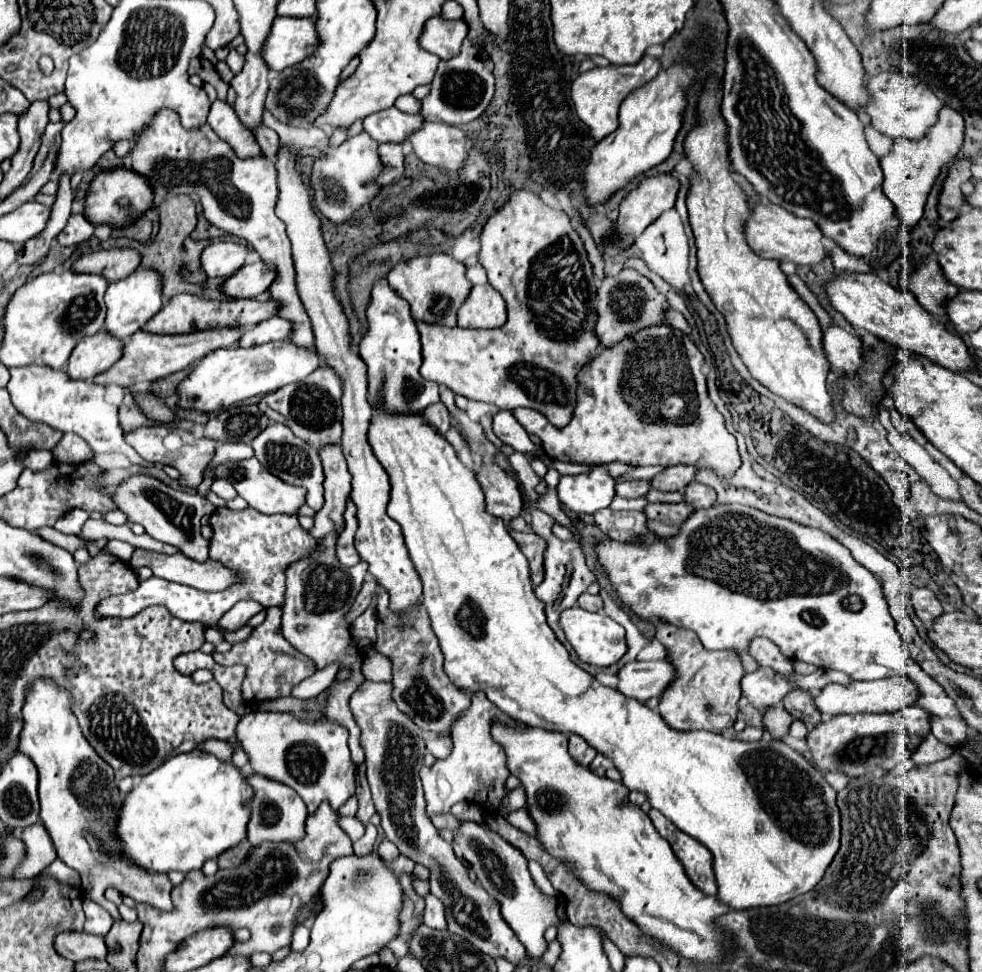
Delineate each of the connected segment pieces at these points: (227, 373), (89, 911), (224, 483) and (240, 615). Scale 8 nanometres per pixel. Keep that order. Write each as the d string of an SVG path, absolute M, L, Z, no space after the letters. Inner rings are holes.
M271 317L267 321L261 321L253 329L247 329L239 341L241 347L217 349L197 363L195 371L177 389L177 405L187 409L197 407L207 413L221 411L235 401L255 395L267 395L289 383L303 381L303 377L311 375L319 367L319 357L315 349L305 349L291 341L281 341L289 337L291 321L281 317Z
M85 899L83 901L83 911L87 915L87 921L85 921L85 931L87 933L93 933L93 935L105 935L111 925L113 925L113 919L109 915L109 911L105 911L101 905L93 903L91 899Z
M215 479L215 481L213 481L213 485L211 485L211 491L213 491L215 495L219 495L221 499L225 499L225 501L229 501L229 499L235 499L235 497L237 497L237 493L235 493L233 485L231 485L227 479Z
M239 601L229 613L225 613L221 617L221 621L217 623L219 627L225 627L229 631L235 631L239 627L243 627L253 615L257 615L259 611L263 611L263 605L255 603L255 601Z

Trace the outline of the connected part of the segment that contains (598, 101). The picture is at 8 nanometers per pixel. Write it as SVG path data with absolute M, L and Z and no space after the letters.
M645 55L635 65L607 65L607 67L595 67L587 73L581 73L573 85L571 85L571 101L575 105L575 111L579 119L591 129L591 137L595 141L601 141L609 133L613 133L619 125L619 105L621 101L635 89L645 83L649 83L661 69L659 57Z

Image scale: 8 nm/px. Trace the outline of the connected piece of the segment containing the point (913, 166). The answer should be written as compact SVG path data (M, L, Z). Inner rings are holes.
M943 107L941 113L939 113L937 123L927 133L927 137L923 137L919 141L895 139L891 151L885 157L879 159L879 165L881 165L883 175L885 175L883 193L895 205L895 211L897 211L899 221L901 221L901 227L897 231L893 243L889 243L887 237L883 237L880 241L879 247L882 251L885 250L886 254L872 267L874 270L881 271L885 269L911 243L911 231L917 225L917 221L921 219L921 215L923 215L923 207L925 207L927 195L929 195L929 191L931 191L941 167L951 163L955 159L955 155L959 153L961 145L963 145L963 127L965 127L963 117L957 111L953 111L949 107Z

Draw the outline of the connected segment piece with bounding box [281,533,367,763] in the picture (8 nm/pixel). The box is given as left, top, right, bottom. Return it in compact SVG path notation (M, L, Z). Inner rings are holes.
M329 533L323 541L317 543L315 553L309 557L303 557L303 561L295 561L295 565L287 567L285 573L285 603L283 603L283 635L285 639L303 655L311 657L317 665L317 669L327 667L329 663L339 663L341 669L349 669L351 675L345 681L333 681L329 685L329 697L321 713L345 725L349 729L349 749L355 763L365 761L365 753L361 747L361 733L359 725L355 723L355 717L349 709L351 695L359 689L359 685L365 681L361 673L363 665L363 653L351 645L351 633L349 623L345 621L345 615L351 609L351 603L355 601L363 579L367 575L367 563L357 563L355 567L343 567L335 559L335 537L337 533ZM303 591L303 593L301 593ZM301 603L301 605L299 605ZM287 609L287 611L285 611Z

